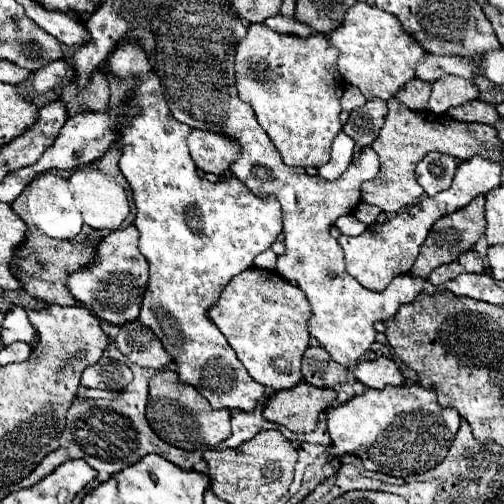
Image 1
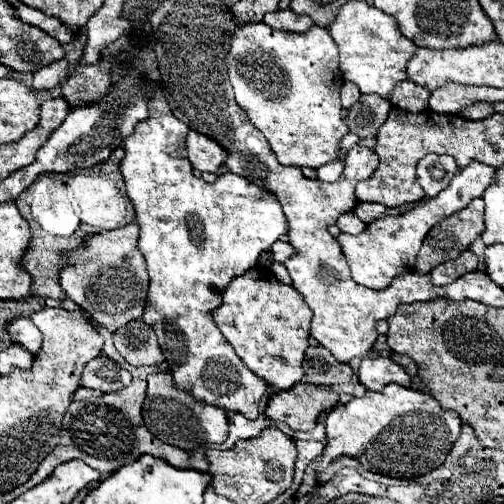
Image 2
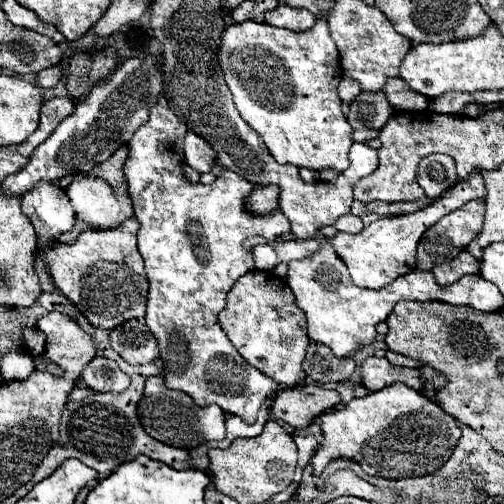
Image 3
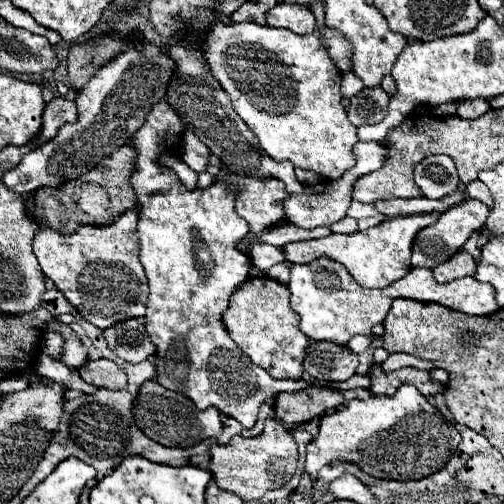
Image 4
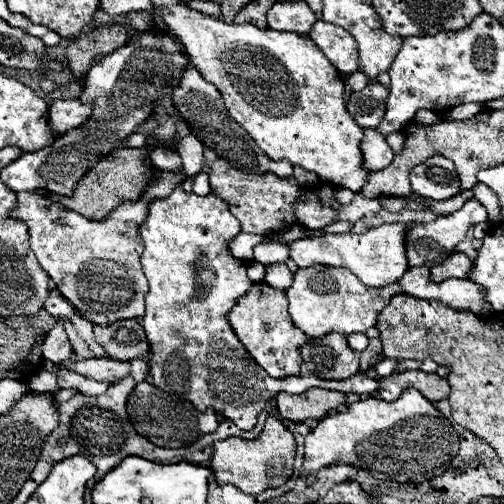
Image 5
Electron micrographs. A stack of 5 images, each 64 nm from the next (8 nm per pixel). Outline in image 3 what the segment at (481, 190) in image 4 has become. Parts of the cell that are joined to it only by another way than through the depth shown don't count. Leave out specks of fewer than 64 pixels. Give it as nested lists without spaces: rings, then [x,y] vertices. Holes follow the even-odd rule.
[[[480,172],[472,174],[468,180],[460,180],[458,184],[454,184],[454,188],[450,188],[444,196],[440,196],[432,206],[428,206],[424,210],[404,214],[404,216],[384,216],[384,218],[372,222],[370,226],[366,226],[358,234],[338,232],[334,238],[328,238],[328,242],[332,244],[338,258],[344,260],[344,264],[348,266],[350,276],[356,286],[378,290],[414,270],[418,240],[432,224],[436,224],[448,212],[456,210],[476,198],[480,198],[480,200],[486,198],[486,188],[484,188],[484,180],[482,180]],[[292,240],[292,242],[274,242],[272,246],[282,262],[290,262],[290,260],[304,260],[312,256],[320,248],[320,242],[318,240]]]

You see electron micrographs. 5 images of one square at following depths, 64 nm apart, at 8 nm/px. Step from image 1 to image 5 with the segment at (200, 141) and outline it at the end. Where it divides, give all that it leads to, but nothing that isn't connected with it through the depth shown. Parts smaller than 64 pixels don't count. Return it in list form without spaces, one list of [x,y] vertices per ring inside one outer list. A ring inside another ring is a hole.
[[[188,134],[178,144],[178,154],[182,158],[180,172],[160,172],[160,176],[148,184],[146,192],[136,202],[124,202],[116,206],[104,220],[88,220],[78,212],[64,208],[60,202],[50,200],[48,192],[42,190],[16,194],[18,206],[10,210],[8,216],[28,226],[30,248],[40,266],[54,280],[60,294],[92,324],[110,324],[116,320],[144,316],[148,282],[140,266],[144,244],[138,228],[146,220],[148,204],[152,200],[166,198],[168,192],[172,192],[178,184],[202,170],[202,150],[204,146],[200,140]]]

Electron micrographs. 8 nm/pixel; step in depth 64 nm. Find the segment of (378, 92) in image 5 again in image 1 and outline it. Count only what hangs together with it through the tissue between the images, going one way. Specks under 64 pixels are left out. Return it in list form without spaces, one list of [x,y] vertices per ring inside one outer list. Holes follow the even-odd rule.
[[[366,100],[364,106],[350,112],[348,122],[344,124],[344,132],[352,136],[360,148],[370,146],[384,124],[386,112],[388,108],[384,100]]]

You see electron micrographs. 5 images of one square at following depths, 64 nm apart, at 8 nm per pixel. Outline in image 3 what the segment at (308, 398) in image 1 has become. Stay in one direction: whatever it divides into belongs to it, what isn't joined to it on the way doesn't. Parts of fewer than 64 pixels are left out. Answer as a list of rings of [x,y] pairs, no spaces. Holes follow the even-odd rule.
[[[316,384],[284,388],[274,398],[270,418],[294,428],[306,428],[316,416],[334,410],[340,402],[342,400],[336,390],[326,390]]]

